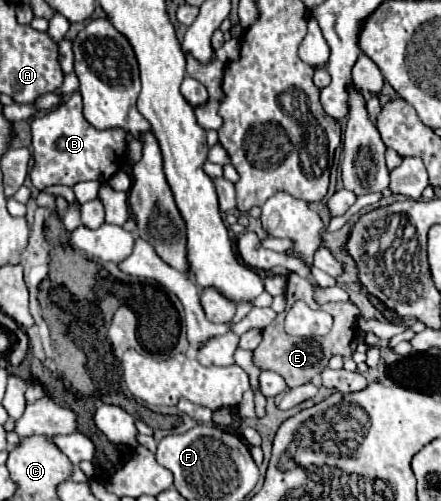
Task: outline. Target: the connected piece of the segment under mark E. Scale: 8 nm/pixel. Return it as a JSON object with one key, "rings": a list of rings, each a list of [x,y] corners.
{"rings":[[[324,303],[320,309],[326,309],[332,317],[334,317],[334,327],[328,335],[318,337],[316,339],[308,339],[308,337],[292,337],[284,331],[284,313],[280,313],[266,329],[264,329],[264,341],[258,345],[258,349],[254,351],[254,363],[266,371],[276,371],[284,377],[284,381],[288,383],[288,387],[298,387],[304,385],[306,381],[316,379],[328,365],[332,355],[342,355],[348,357],[350,355],[350,343],[354,339],[356,333],[356,315],[358,315],[358,307],[354,303]]]}

